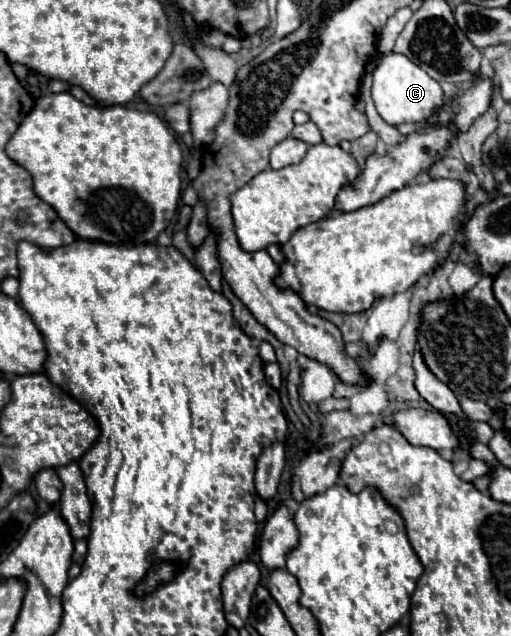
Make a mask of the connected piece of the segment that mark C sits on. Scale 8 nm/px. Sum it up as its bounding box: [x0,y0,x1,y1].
[373,51,443,125]

